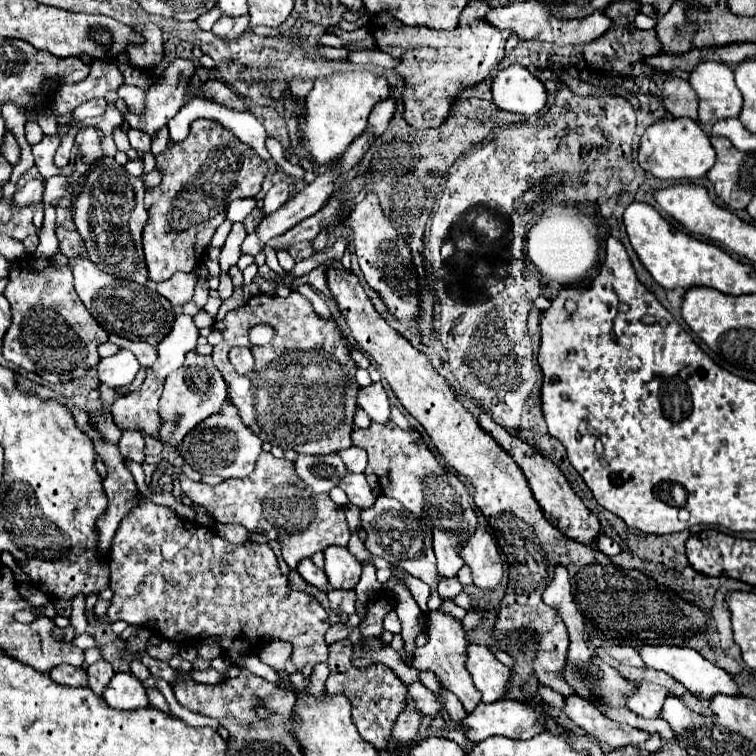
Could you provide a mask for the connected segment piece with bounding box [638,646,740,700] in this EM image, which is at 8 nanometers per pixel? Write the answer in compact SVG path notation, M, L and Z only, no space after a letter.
M642 646L640 650L642 660L646 662L648 668L654 670L662 670L666 674L670 674L674 680L682 682L696 698L700 700L712 700L716 694L728 694L728 696L738 696L740 688L736 684L736 680L722 670L720 666L708 662L704 656L700 656L696 650L692 648L680 648L680 646Z

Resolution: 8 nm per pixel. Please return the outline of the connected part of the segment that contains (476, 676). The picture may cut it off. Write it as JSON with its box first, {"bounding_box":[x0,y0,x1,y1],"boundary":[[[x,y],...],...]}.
{"bounding_box":[466,644,512,702],"boundary":[[[470,644],[466,650],[466,670],[472,676],[476,690],[482,694],[482,702],[496,702],[506,698],[512,674],[496,660],[492,648]]]}

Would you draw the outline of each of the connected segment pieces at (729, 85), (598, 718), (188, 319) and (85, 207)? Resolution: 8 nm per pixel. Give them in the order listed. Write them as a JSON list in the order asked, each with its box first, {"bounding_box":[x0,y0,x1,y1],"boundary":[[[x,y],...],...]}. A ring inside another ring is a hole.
[{"bounding_box":[690,62,742,124],"boundary":[[[702,62],[690,72],[690,86],[698,94],[698,122],[700,124],[716,124],[724,118],[734,118],[742,110],[742,94],[734,82],[734,70],[722,62]]]},{"bounding_box":[564,696,650,748],"boundary":[[[566,696],[564,698],[566,706],[564,712],[568,714],[568,718],[584,728],[586,732],[590,732],[594,738],[598,738],[600,742],[606,742],[610,748],[618,748],[618,746],[628,746],[628,744],[644,744],[650,740],[650,734],[620,722],[612,722],[610,718],[606,718],[598,708],[586,704],[584,700],[580,700],[580,696]]]},{"bounding_box":[150,316,198,380],"boundary":[[[176,316],[176,324],[172,326],[172,334],[166,336],[164,342],[158,344],[158,360],[150,366],[152,372],[166,380],[170,372],[180,368],[184,364],[184,356],[188,350],[196,348],[198,340],[198,328],[192,322],[192,316]]]},{"bounding_box":[70,158,148,284],"boundary":[[[100,158],[88,172],[88,180],[80,194],[72,196],[70,216],[78,234],[86,242],[90,260],[104,272],[138,284],[148,284],[148,268],[142,250],[142,228],[148,220],[144,208],[144,178],[130,176],[114,158]]]}]

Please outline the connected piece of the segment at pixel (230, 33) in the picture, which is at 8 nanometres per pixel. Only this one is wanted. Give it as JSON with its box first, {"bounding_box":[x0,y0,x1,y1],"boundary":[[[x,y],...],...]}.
{"bounding_box":[212,16,248,40],"boundary":[[[220,16],[220,20],[212,26],[212,32],[222,38],[222,40],[232,40],[236,38],[240,32],[244,32],[248,26],[248,16]]]}

